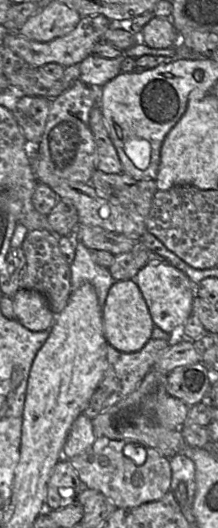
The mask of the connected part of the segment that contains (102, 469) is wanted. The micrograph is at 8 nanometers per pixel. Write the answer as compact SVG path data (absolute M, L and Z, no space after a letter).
M97 438L90 449L71 458L70 463L86 488L104 494L117 509L158 501L170 491L169 459L140 444Z

